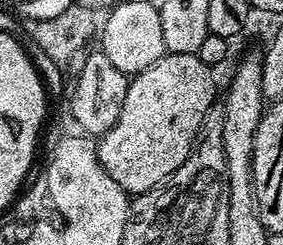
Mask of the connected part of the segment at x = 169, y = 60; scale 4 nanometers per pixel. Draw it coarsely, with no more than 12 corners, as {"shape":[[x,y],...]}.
{"shape":[[165,53],[97,139],[128,196],[187,160],[216,102],[212,68]]}

